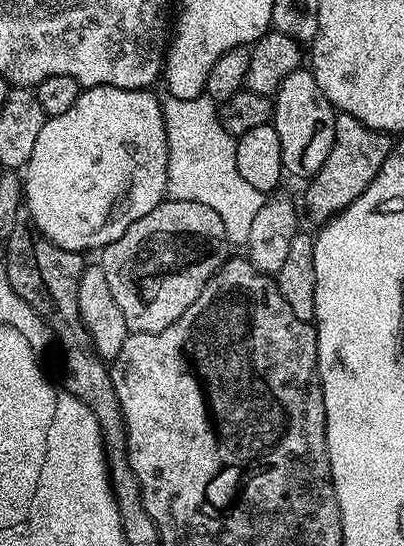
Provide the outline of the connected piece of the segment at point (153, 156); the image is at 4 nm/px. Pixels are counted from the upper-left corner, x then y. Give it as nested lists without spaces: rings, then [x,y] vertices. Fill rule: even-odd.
[[[89,86],[81,89],[78,100],[74,100],[74,105],[67,112],[62,112],[62,116],[45,117],[42,132],[38,132],[38,140],[34,143],[34,152],[30,152],[28,165],[22,170],[23,201],[26,203],[27,213],[32,215],[33,226],[54,244],[77,252],[99,251],[114,240],[118,240],[118,236],[122,236],[122,232],[126,232],[126,228],[130,228],[134,220],[142,220],[146,212],[154,212],[154,208],[158,208],[158,204],[165,201],[168,193],[168,145],[164,107],[161,99],[159,97],[156,99],[152,93],[151,89],[131,90],[114,86]]]

